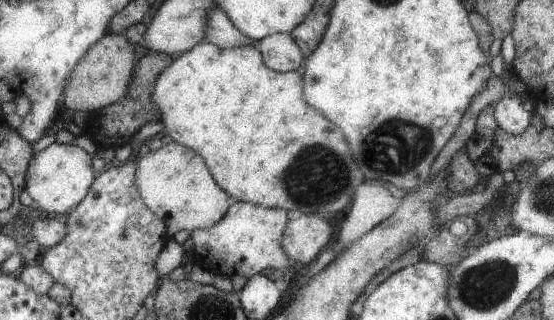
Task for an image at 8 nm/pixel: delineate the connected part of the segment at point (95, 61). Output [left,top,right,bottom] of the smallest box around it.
[63,33,135,113]

